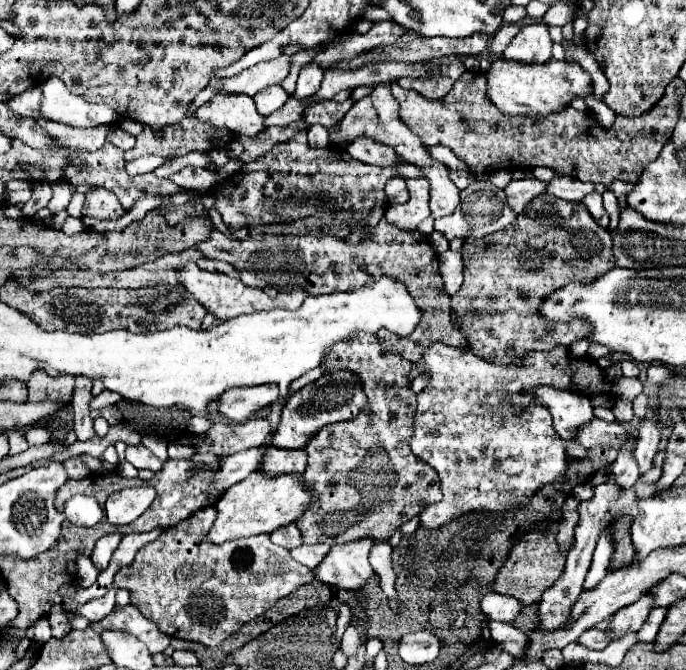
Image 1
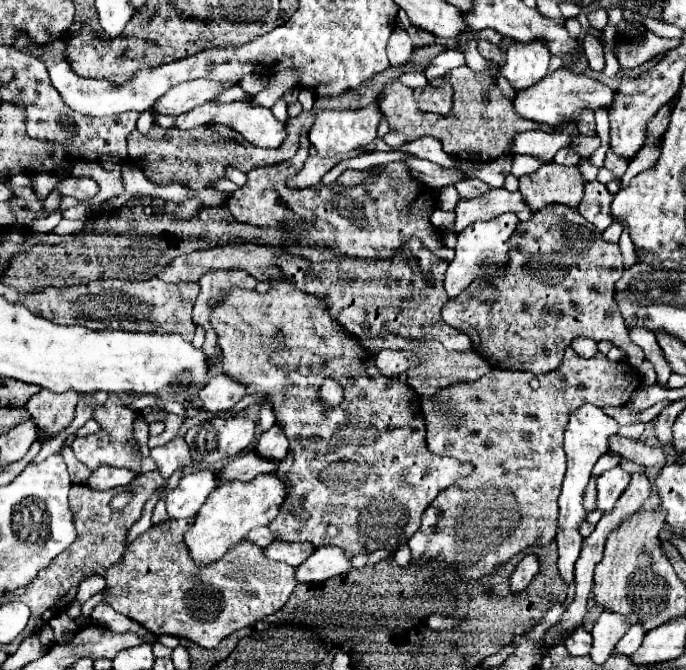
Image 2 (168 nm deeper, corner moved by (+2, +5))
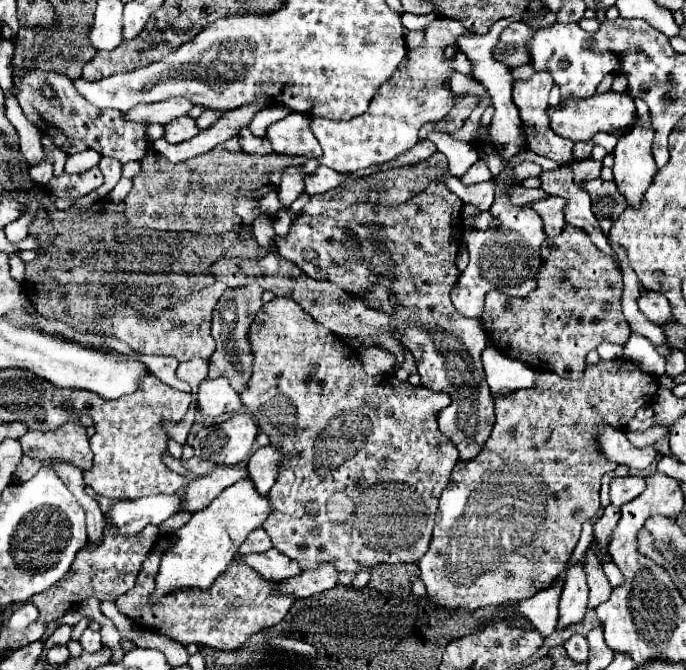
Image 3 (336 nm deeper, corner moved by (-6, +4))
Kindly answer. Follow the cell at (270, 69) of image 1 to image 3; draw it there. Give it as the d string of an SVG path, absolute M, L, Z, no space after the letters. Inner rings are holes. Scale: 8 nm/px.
M172 97L160 103L150 103L150 105L138 105L132 111L124 113L128 119L138 121L138 123L160 123L166 125L182 115L188 115L194 103L188 97Z

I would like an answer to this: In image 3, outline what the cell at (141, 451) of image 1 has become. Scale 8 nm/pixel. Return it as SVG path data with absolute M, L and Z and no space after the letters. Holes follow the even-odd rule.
M192 457L192 459L188 459L188 461L182 459L182 463L184 463L184 467L186 467L188 471L194 471L194 473L198 473L198 475L208 475L208 473L214 469L212 463L202 461L202 459L196 459L196 457Z

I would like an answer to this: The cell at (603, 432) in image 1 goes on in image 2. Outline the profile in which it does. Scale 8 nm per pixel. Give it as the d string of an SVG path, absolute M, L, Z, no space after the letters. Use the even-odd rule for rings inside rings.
M618 434L610 438L610 450L618 452L624 458L628 458L640 466L646 466L650 470L660 472L666 466L666 454L662 448L650 448L638 440L628 440Z

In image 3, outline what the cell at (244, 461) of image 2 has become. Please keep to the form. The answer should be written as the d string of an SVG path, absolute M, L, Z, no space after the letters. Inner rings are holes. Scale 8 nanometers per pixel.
M216 467L210 475L200 477L196 481L192 481L186 489L184 489L184 509L188 509L190 513L204 509L206 505L212 503L212 499L218 497L220 491L224 491L226 487L234 485L240 479L248 479L248 469L246 467Z

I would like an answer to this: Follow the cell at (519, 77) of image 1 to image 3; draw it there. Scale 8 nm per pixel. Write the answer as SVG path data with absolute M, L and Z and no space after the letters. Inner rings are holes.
M594 93L592 97L580 99L580 97L568 97L562 99L560 105L556 107L548 107L548 117L550 117L550 127L556 135L566 137L574 143L578 141L590 141L594 137L594 133L598 131L606 131L606 133L624 133L628 131L628 127L632 127L634 119L636 119L636 107L634 101L624 95L624 93Z

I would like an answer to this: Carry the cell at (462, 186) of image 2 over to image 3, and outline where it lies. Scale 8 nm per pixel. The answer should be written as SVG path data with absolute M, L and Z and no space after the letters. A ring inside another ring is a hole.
M512 185L512 189L508 189L508 197L514 205L526 205L528 201L544 199L546 193L542 189L526 189L522 185Z

